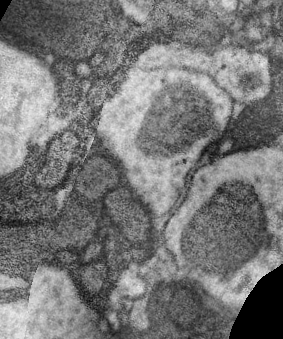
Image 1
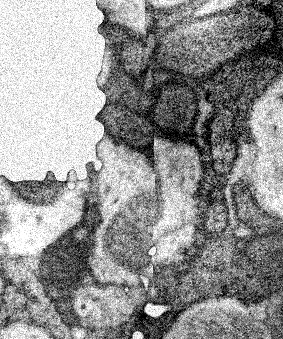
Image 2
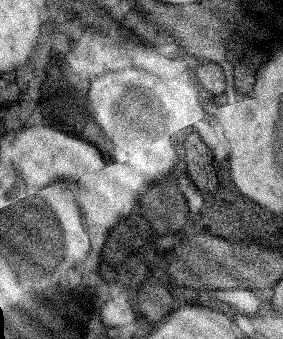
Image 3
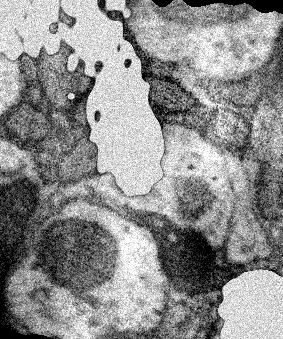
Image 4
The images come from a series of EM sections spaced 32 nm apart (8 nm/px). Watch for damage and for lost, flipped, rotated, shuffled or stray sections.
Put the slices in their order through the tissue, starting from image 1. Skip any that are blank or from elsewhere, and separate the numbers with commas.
1, 2, 3, 4

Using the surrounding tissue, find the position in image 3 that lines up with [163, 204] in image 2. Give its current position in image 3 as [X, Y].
[166, 105]

